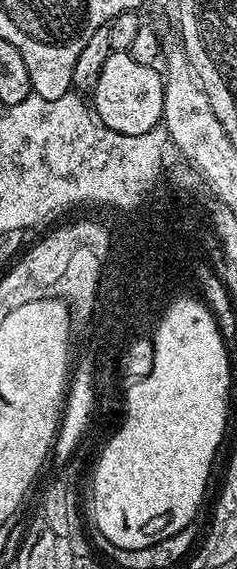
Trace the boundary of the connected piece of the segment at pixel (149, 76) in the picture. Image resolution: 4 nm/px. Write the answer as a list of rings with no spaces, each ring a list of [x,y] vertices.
[[[114,50],[107,56],[107,64],[91,89],[91,106],[104,126],[127,136],[151,132],[163,122],[163,96],[165,80],[157,66],[139,64],[128,50]]]

